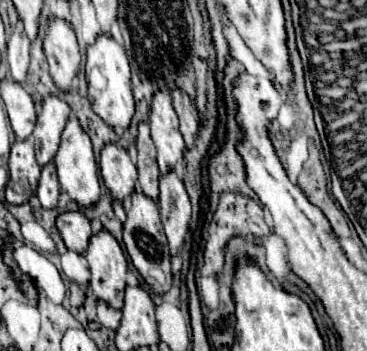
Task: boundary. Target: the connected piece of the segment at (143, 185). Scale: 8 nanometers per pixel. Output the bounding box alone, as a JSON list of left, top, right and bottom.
[136,121,158,201]

